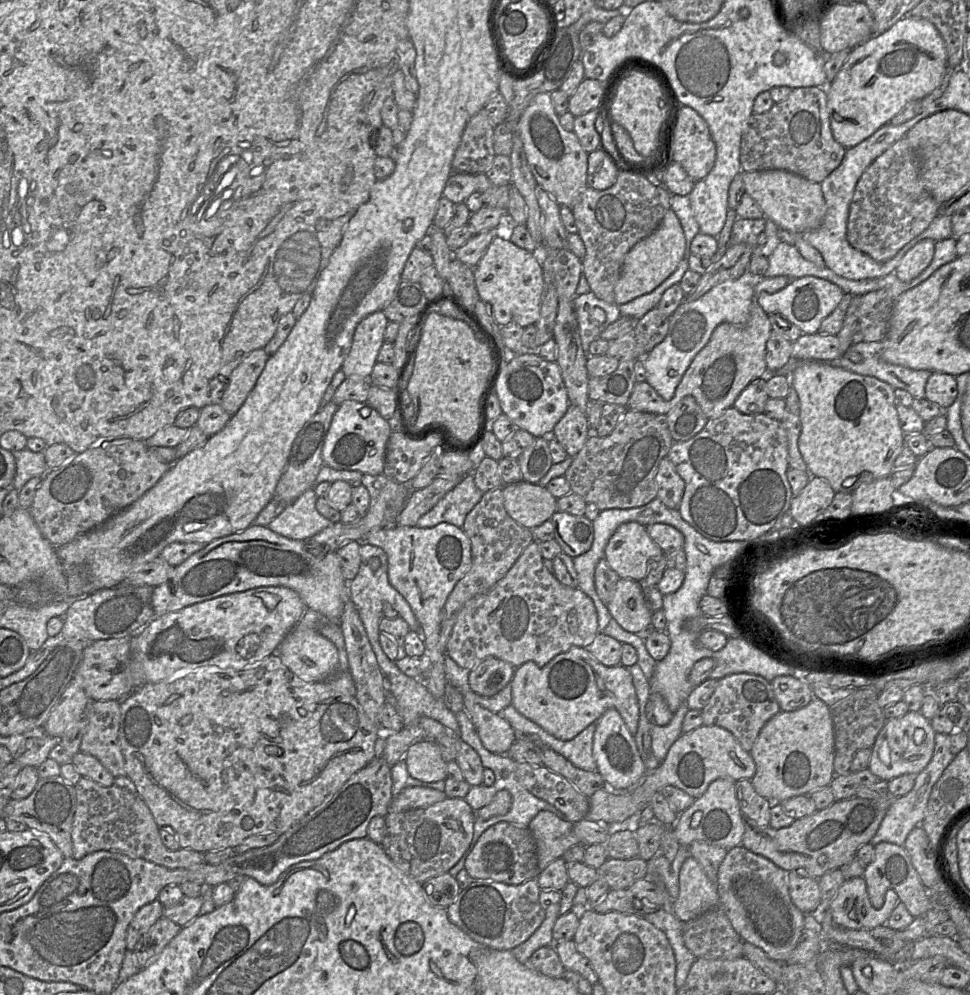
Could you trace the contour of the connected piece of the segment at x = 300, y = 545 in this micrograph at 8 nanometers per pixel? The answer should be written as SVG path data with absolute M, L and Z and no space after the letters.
M251 524L243 531L211 541L184 562L174 567L171 577L166 582L154 587L152 607L155 616L162 616L218 596L263 586L291 588L300 595L308 608L320 612L330 621L339 623L345 603L349 600L348 581L342 574L340 557L336 551L330 551L323 556L316 556L308 551L305 540L289 539L273 532L268 526Z

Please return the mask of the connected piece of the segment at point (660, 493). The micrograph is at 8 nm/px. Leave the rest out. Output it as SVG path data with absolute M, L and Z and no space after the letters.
M668 457L663 458L656 473L657 498L671 509L678 509L684 494L685 482Z

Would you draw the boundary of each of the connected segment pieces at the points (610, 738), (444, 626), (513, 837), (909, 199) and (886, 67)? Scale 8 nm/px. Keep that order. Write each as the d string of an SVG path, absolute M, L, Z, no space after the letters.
M610 708L596 721L593 739L593 757L597 771L612 791L627 791L637 786L646 776L647 769L640 757L633 735L629 732L620 713Z
M503 488L485 492L467 514L462 529L470 539L472 564L467 573L456 583L444 606L439 636L439 651L442 653L446 653L452 628L464 604L473 597L487 592L501 580L523 550L534 540L531 530L517 523L505 510Z
M499 822L486 829L465 860L464 869L475 879L489 879L511 885L536 879L539 866L535 840L528 828L509 822Z
M903 137L877 157L859 178L850 204L846 238L852 247L873 260L886 262L921 234L940 208L922 184L917 152Z
M923 18L900 19L883 34L853 48L835 79L827 86L827 108L834 139L846 149L856 146L889 124L908 103L920 101L932 93L940 86L945 74L945 43L935 26Z

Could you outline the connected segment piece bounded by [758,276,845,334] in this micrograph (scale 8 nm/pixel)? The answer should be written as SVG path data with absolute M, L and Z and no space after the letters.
M804 276L791 280L787 286L773 294L762 292L758 303L768 315L779 314L796 325L803 334L815 334L819 332L823 319L834 311L844 294L839 286L826 279Z

